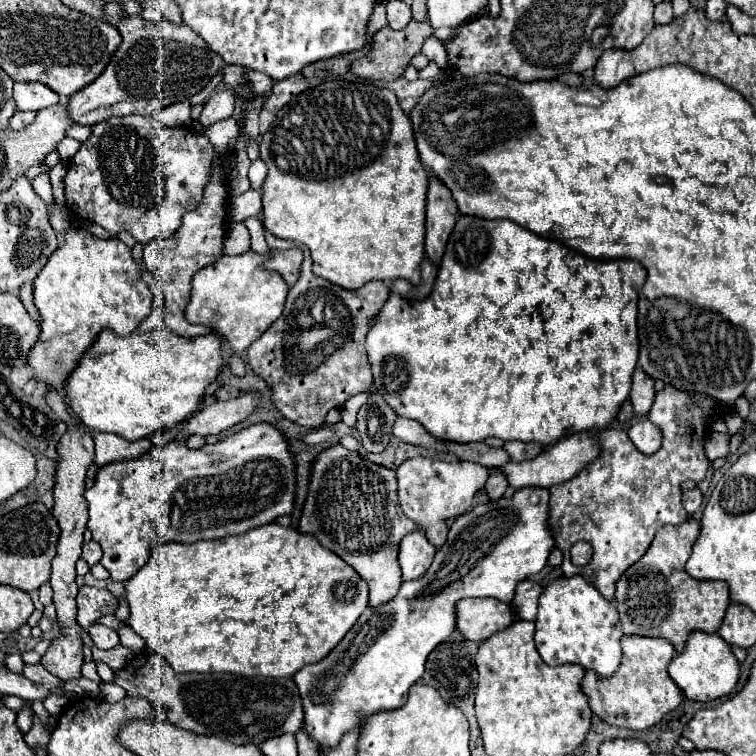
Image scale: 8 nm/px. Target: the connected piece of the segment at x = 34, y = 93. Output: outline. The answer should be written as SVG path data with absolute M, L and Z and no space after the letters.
M15 82L13 98L17 102L17 110L43 110L59 102L59 96L45 84L39 82Z

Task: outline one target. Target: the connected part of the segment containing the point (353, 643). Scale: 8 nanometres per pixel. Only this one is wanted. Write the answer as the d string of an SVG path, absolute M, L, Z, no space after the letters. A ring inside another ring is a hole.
M521 488L511 498L499 502L477 504L463 516L459 516L449 528L447 542L437 550L431 568L419 580L407 580L401 584L391 604L379 608L367 606L359 616L359 622L343 636L343 640L329 652L327 658L311 666L301 668L293 680L299 688L305 706L305 728L321 746L337 746L341 736L359 726L371 714L381 710L397 710L407 702L409 688L423 676L425 662L431 650L451 636L455 630L455 606L459 598L467 596L491 596L501 602L511 602L517 582L531 574L541 572L547 564L551 550L555 548L555 536L549 526L549 490L547 488Z

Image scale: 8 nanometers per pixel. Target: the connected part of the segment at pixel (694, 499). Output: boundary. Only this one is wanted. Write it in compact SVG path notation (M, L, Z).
M699 488L683 492L683 506L685 506L687 514L693 514L701 506L701 502L703 502L703 492Z

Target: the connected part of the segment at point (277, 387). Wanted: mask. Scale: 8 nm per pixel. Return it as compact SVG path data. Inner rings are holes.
M265 231L265 238L270 250L282 250L282 247L299 247L304 253L303 268L297 284L289 290L287 304L279 320L251 344L249 352L249 366L255 374L259 374L271 386L271 400L275 408L287 420L305 426L305 428L319 428L325 424L325 416L333 408L341 408L347 398L367 390L373 384L373 374L367 362L363 340L371 328L373 318L379 314L383 304L389 298L389 286L385 282L371 282L359 290L343 290L327 282L325 278L315 276L311 269L312 259L309 249L294 241L279 239Z

